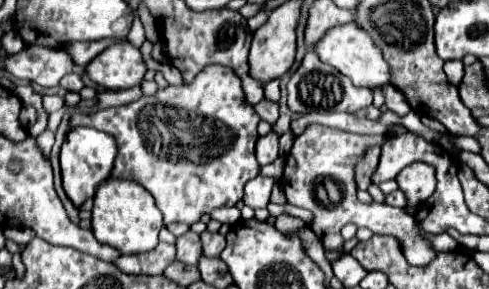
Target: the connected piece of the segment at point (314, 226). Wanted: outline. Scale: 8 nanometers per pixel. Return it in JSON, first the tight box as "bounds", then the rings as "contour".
{"bounds":[282,125,438,265],"contour":[[[310,125],[302,135],[294,139],[294,145],[286,157],[282,189],[288,203],[312,211],[314,219],[308,223],[308,227],[318,235],[324,251],[336,251],[344,255],[344,239],[340,229],[346,223],[356,223],[360,227],[368,227],[372,233],[398,237],[402,253],[410,265],[428,265],[434,261],[438,251],[426,237],[420,235],[414,217],[404,213],[400,207],[386,207],[378,203],[363,205],[357,199],[354,163],[364,155],[366,147],[382,145],[386,139],[386,135],[356,135],[324,125]]]}

